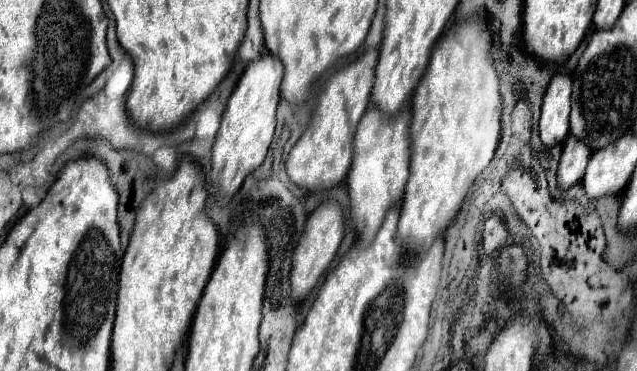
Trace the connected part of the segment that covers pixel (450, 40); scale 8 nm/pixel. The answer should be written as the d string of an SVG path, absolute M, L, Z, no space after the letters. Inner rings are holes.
M465 21L463 25L455 25L449 31L445 31L445 35L437 41L437 45L433 47L427 71L423 75L423 79L419 81L415 95L413 95L413 119L411 119L411 173L409 173L409 181L405 185L405 195L403 195L403 207L401 207L401 217L399 217L399 231L397 237L401 239L401 243L409 249L409 251L419 251L419 249L427 249L433 239L437 235L443 235L443 231L447 229L449 221L457 215L459 205L463 203L469 187L473 185L473 181L483 173L483 169L489 165L489 161L493 159L493 153L497 149L499 143L499 131L501 131L501 97L499 97L499 77L493 65L493 57L491 57L491 35L485 29L483 23L473 23L473 21Z

